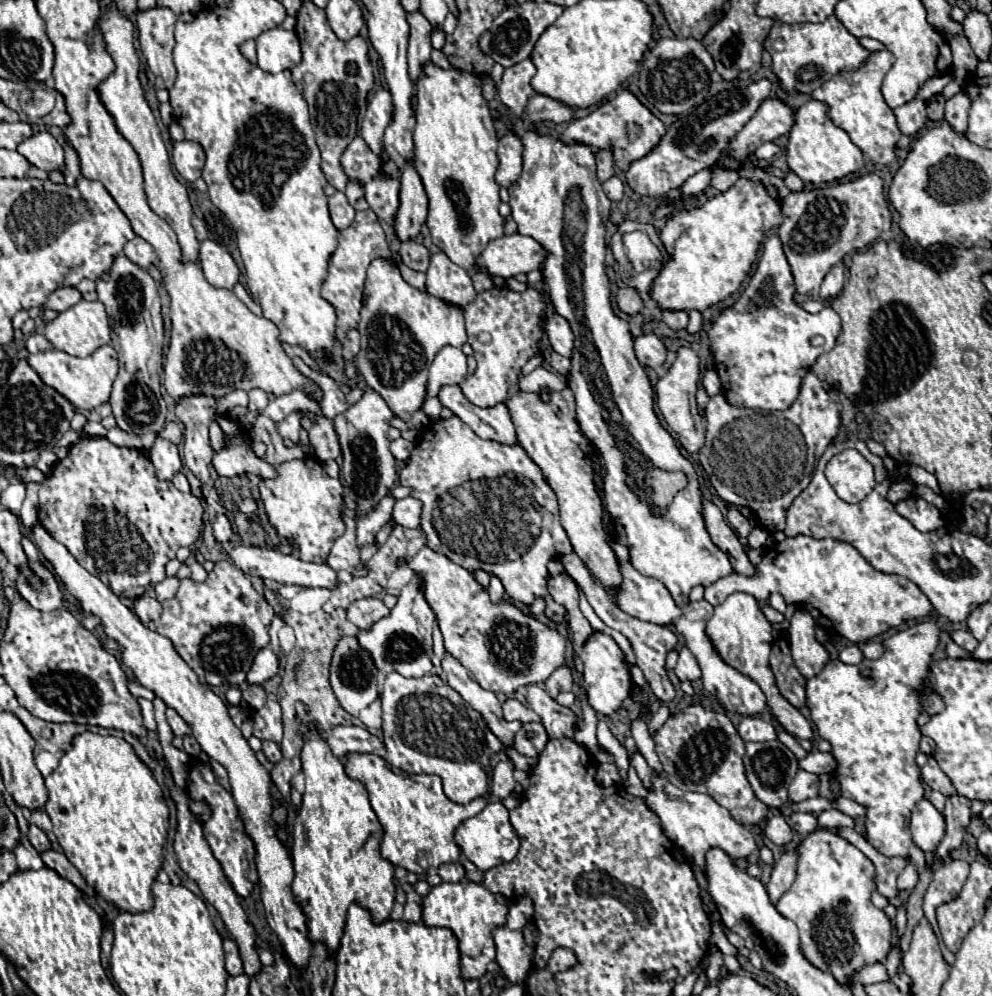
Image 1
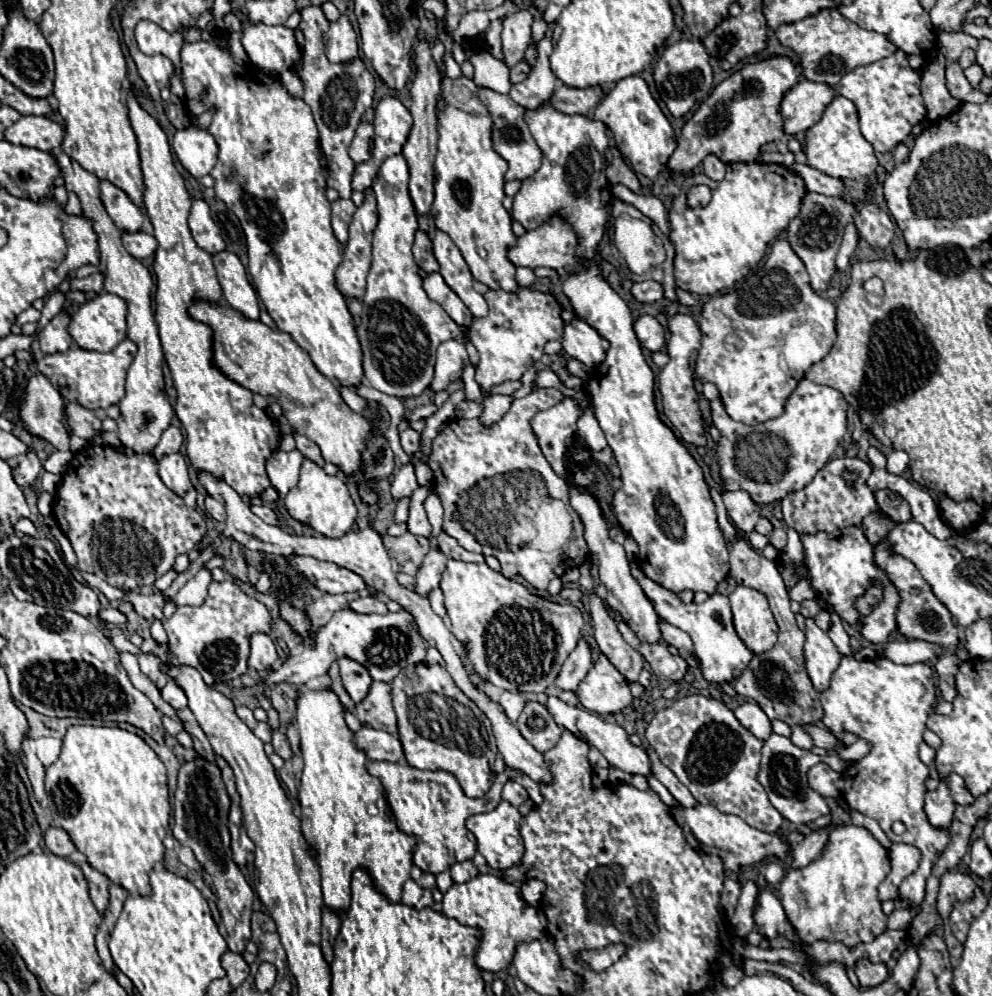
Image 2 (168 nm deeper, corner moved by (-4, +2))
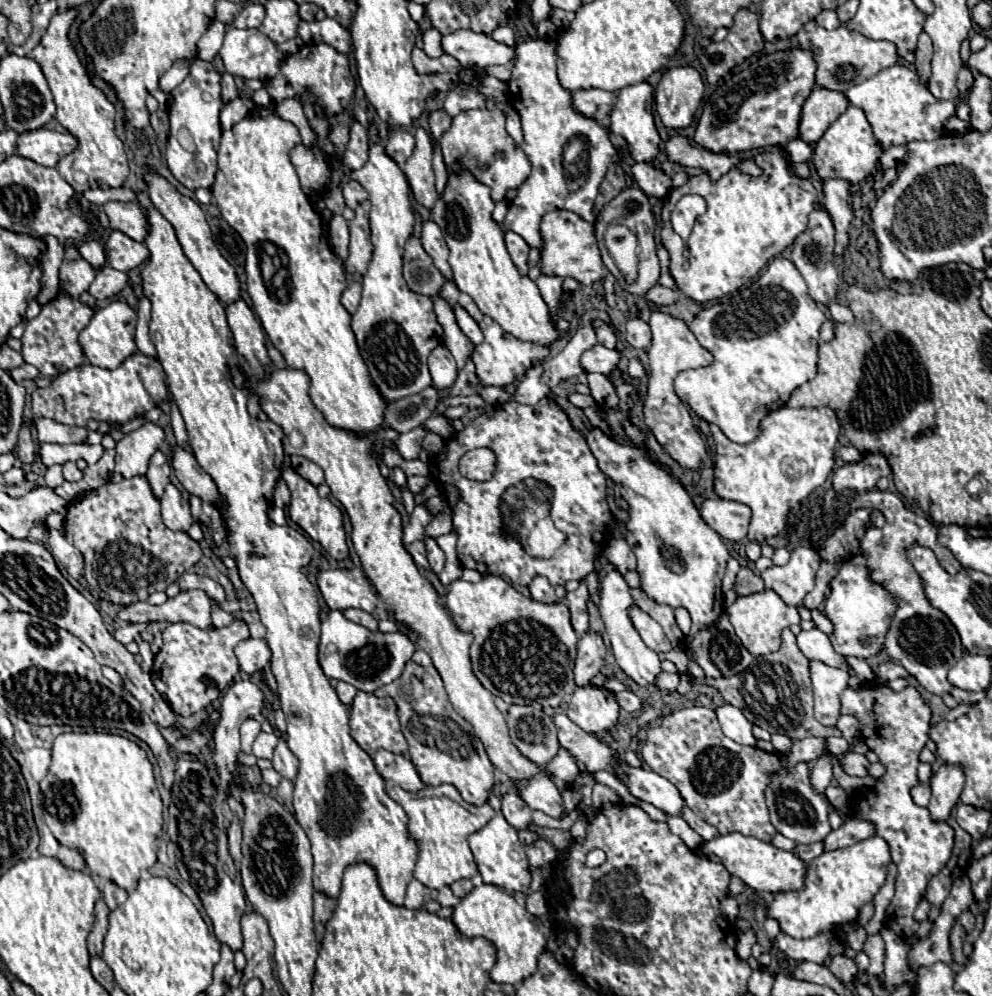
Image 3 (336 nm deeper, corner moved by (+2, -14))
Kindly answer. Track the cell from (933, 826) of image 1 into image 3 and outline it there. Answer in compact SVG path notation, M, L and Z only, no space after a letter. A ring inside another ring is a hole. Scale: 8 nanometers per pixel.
M941 766L931 778L931 802L927 806L933 822L945 822L951 816L951 810L959 802L965 776L961 766Z

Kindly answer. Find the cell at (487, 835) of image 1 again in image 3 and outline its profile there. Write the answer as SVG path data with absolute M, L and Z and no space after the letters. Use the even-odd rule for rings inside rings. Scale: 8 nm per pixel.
M491 791L488 800L489 804L495 809L497 816L493 820L487 822L485 828L473 832L467 840L471 846L471 852L475 856L479 874L483 878L485 884L493 884L499 888L505 888L507 892L529 892L529 884L531 884L531 872L527 870L527 856L521 848L521 842L517 838L517 830L513 826L507 824L507 820L503 818L501 813L501 801Z

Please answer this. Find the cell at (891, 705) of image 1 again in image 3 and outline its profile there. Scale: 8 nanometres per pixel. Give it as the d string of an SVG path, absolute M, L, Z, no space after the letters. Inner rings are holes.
M863 684L859 688L845 688L845 692L841 694L841 714L849 714L859 720L863 742L877 754L879 762L885 766L885 774L877 778L871 796L853 798L853 818L871 822L877 836L881 836L891 848L891 860L897 864L899 876L895 884L895 896L887 906L885 916L887 924L897 934L905 934L911 942L917 930L913 912L925 894L929 878L947 864L953 848L953 828L947 826L947 822L935 824L929 816L929 810L917 806L909 794L909 790L919 784L919 752L929 740L927 732L931 726L931 708L913 686L907 686L901 692L893 692L887 686L869 688L867 684Z

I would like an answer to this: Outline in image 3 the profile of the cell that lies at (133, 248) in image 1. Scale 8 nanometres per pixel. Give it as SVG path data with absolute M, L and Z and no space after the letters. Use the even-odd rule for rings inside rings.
M121 232L109 234L105 250L107 250L107 262L121 272L129 272L149 258L149 250L145 244L139 244Z

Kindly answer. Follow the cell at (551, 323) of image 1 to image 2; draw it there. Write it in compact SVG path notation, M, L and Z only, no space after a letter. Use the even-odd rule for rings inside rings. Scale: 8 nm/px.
M573 320L571 324L565 324L563 350L585 366L599 366L605 360L607 348L607 340L603 340L603 336L599 336L587 322Z

